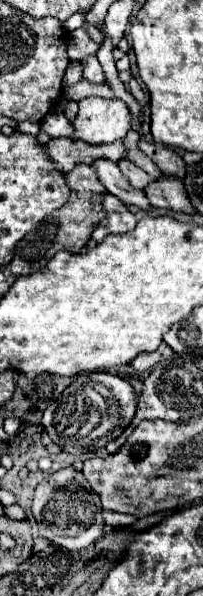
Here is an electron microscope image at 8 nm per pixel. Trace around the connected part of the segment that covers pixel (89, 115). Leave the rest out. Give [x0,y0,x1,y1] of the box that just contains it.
[70,97,130,145]

